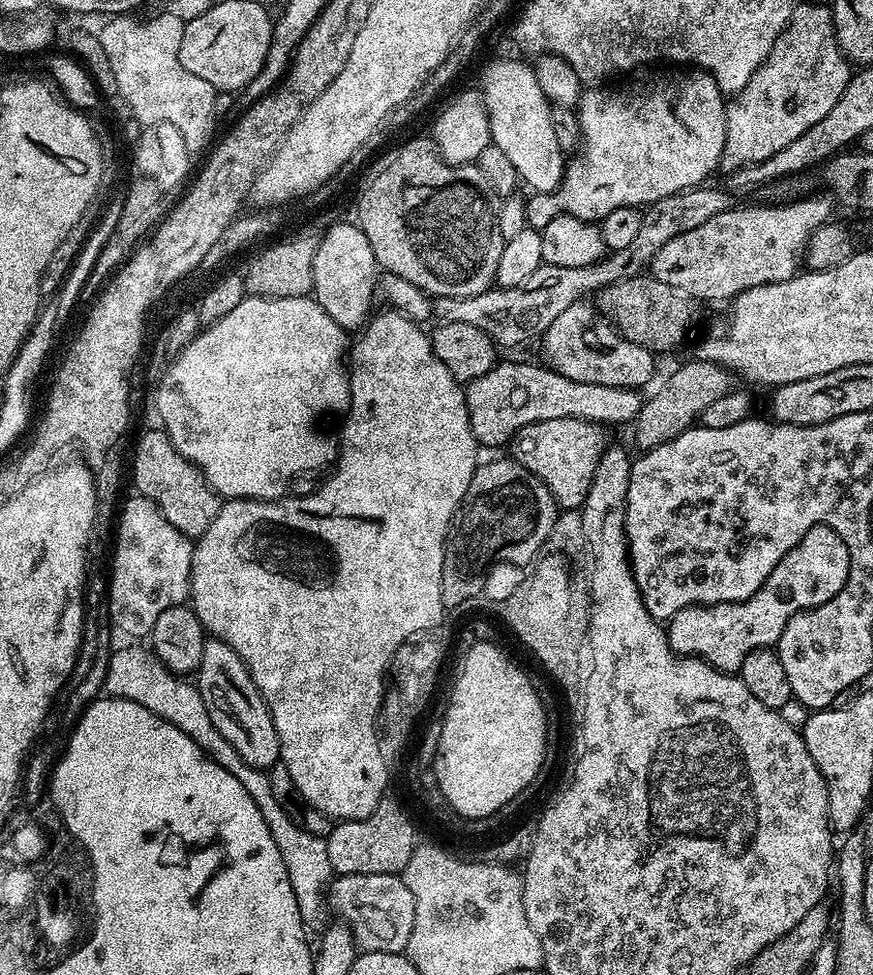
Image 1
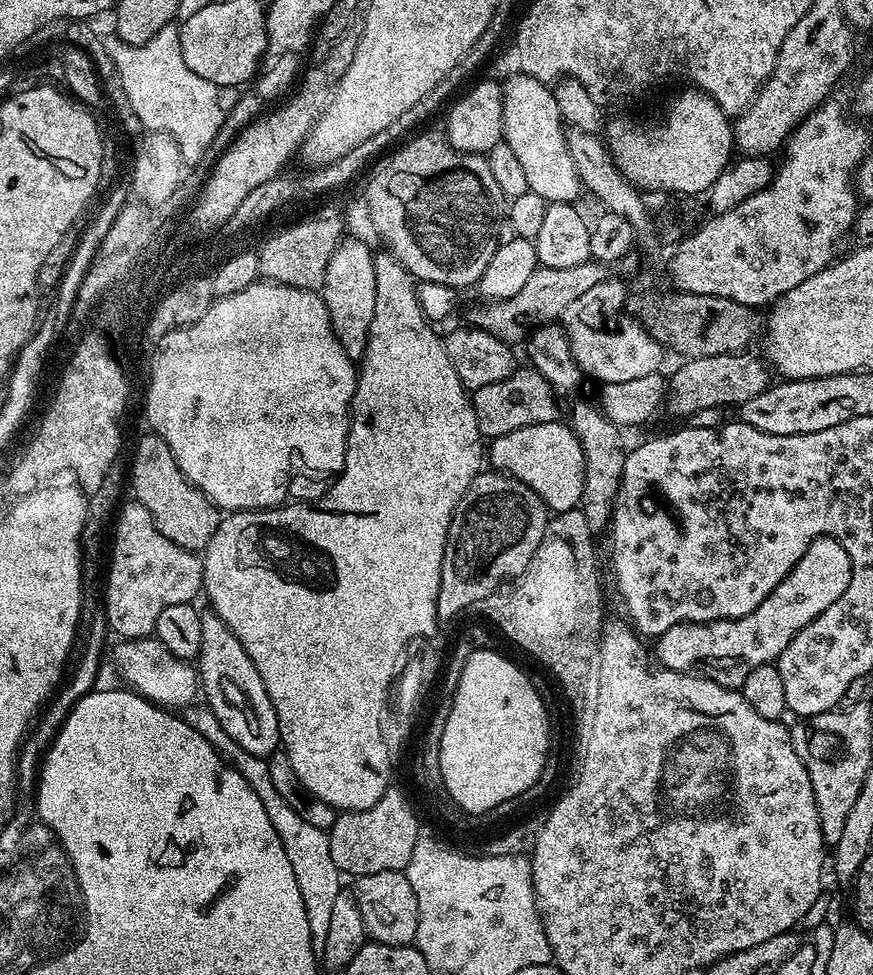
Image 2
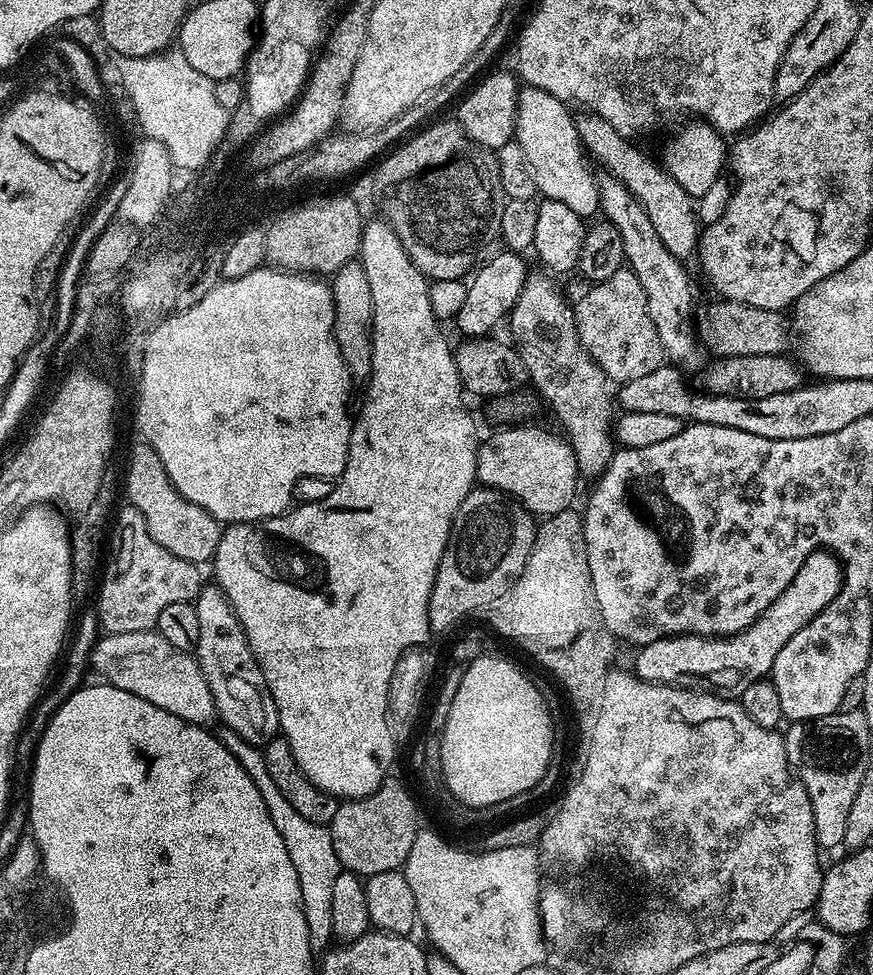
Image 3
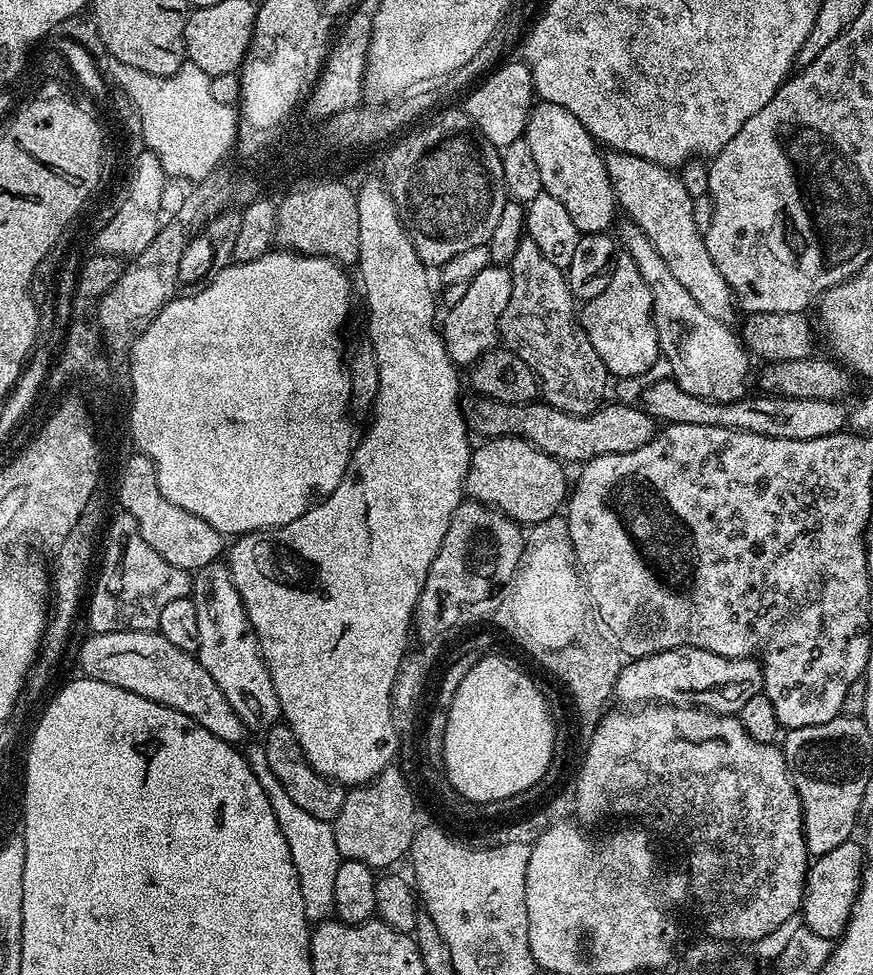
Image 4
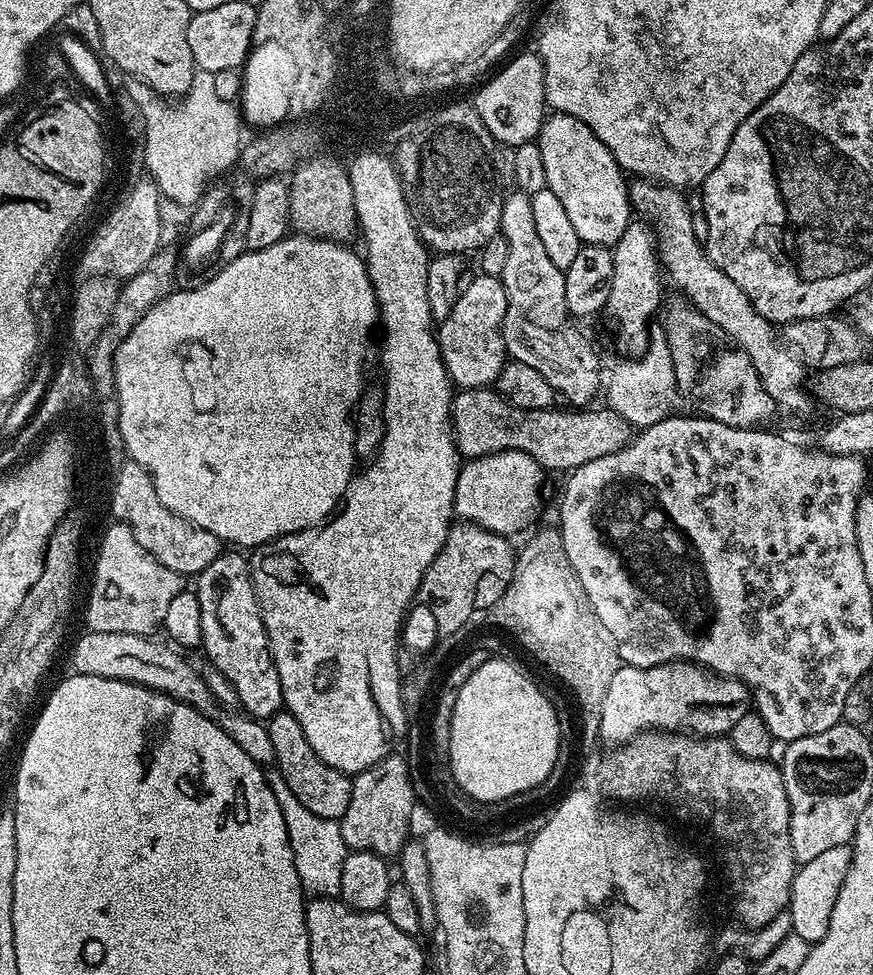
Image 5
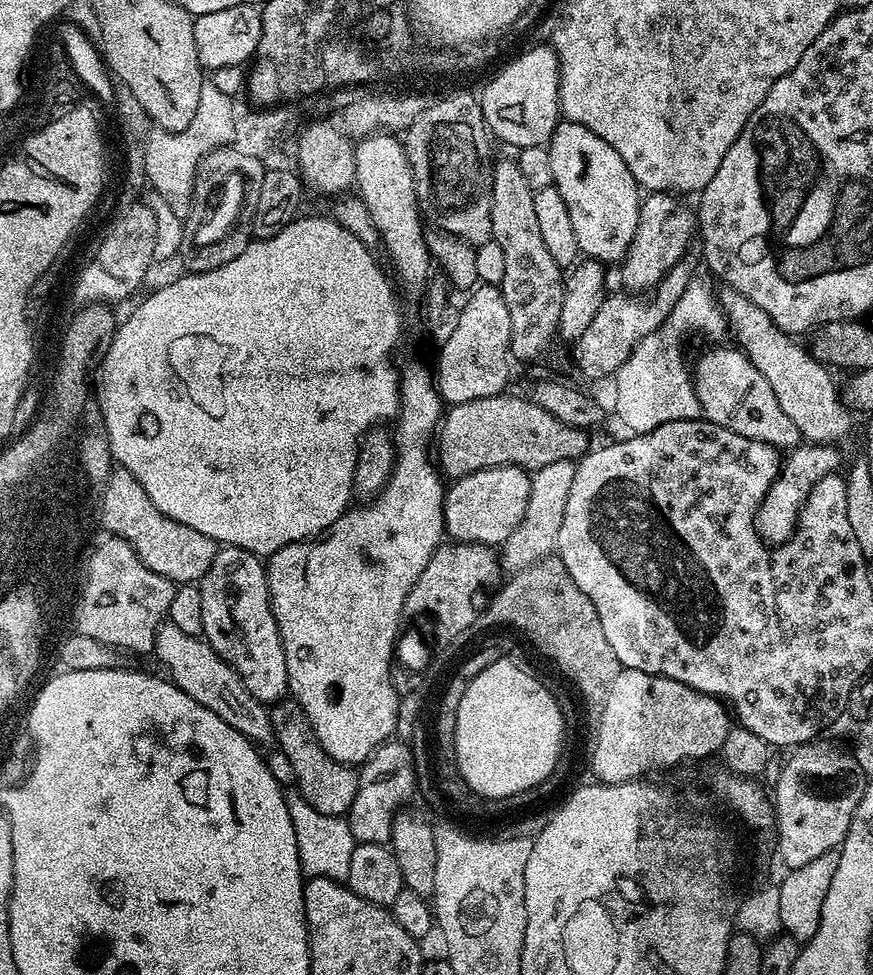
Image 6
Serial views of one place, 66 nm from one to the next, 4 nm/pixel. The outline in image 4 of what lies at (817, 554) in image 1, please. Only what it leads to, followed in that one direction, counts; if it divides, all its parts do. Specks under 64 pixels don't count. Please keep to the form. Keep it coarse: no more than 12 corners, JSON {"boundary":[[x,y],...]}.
{"boundary":[[701,648],[638,656],[615,699],[738,714],[761,695],[759,659]]}

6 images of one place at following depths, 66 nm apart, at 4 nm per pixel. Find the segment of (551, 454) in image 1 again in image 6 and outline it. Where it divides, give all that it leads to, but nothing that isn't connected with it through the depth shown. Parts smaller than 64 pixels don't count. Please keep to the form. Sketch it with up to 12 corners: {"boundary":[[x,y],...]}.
{"boundary":[[512,464],[455,477],[445,533],[503,545],[526,514],[531,475]]}

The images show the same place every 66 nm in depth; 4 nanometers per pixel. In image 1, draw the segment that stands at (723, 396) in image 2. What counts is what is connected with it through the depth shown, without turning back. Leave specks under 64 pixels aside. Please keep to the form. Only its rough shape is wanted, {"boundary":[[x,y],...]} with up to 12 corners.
{"boundary":[[693,358],[665,378],[631,429],[640,452],[678,438],[733,391],[733,373]]}

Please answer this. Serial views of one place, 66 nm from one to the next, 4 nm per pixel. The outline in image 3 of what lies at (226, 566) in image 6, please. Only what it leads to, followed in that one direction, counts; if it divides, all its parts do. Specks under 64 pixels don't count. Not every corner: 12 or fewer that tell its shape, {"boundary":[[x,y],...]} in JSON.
{"boundary":[[223,589],[194,603],[194,657],[223,727],[277,739],[274,698]]}

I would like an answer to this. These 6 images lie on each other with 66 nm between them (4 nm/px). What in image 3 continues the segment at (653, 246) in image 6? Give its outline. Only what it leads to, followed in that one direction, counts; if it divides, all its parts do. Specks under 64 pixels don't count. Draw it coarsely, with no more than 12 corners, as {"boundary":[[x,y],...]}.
{"boundary":[[631,268],[574,304],[609,381],[658,370],[664,347]]}

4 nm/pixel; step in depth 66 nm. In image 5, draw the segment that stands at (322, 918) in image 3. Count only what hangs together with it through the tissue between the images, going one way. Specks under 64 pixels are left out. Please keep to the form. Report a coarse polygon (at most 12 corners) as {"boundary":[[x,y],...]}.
{"boundary":[[278,770],[268,785],[282,806],[300,885],[340,895],[350,849],[339,820],[318,818]]}

